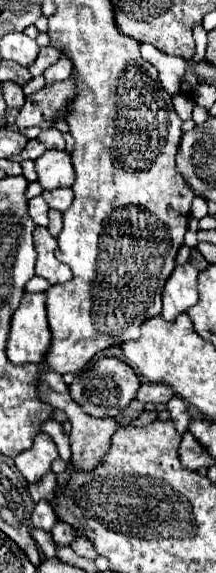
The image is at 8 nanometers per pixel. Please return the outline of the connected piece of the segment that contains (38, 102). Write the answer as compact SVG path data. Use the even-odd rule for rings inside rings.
M68 78L64 82L56 82L52 86L46 86L38 90L36 94L26 96L24 106L20 108L20 114L16 118L16 126L20 130L30 126L50 128L52 118L62 110L62 116L68 108L68 104L74 98L74 78Z

